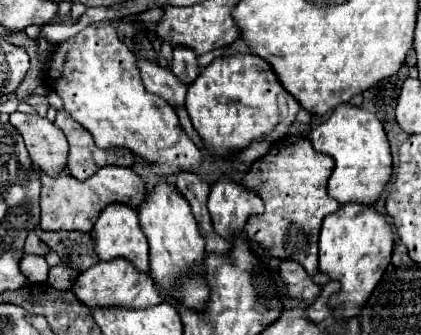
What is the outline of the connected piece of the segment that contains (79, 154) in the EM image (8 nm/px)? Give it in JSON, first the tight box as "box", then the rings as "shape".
{"box":[54,110,134,180],"shape":[[[60,110],[54,122],[68,138],[70,144],[70,156],[68,156],[68,174],[86,180],[102,166],[122,166],[130,168],[134,164],[134,154],[124,148],[108,148],[102,150],[94,144],[92,134],[82,128],[66,110]]]}

